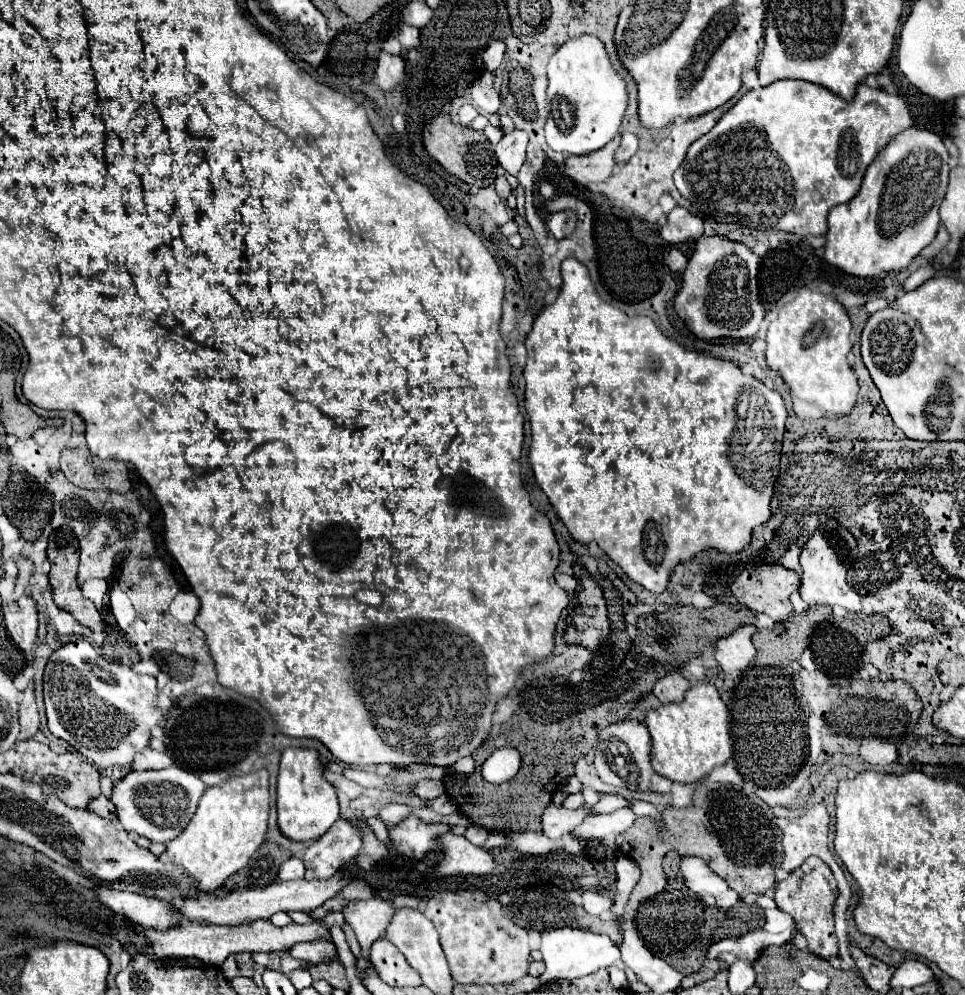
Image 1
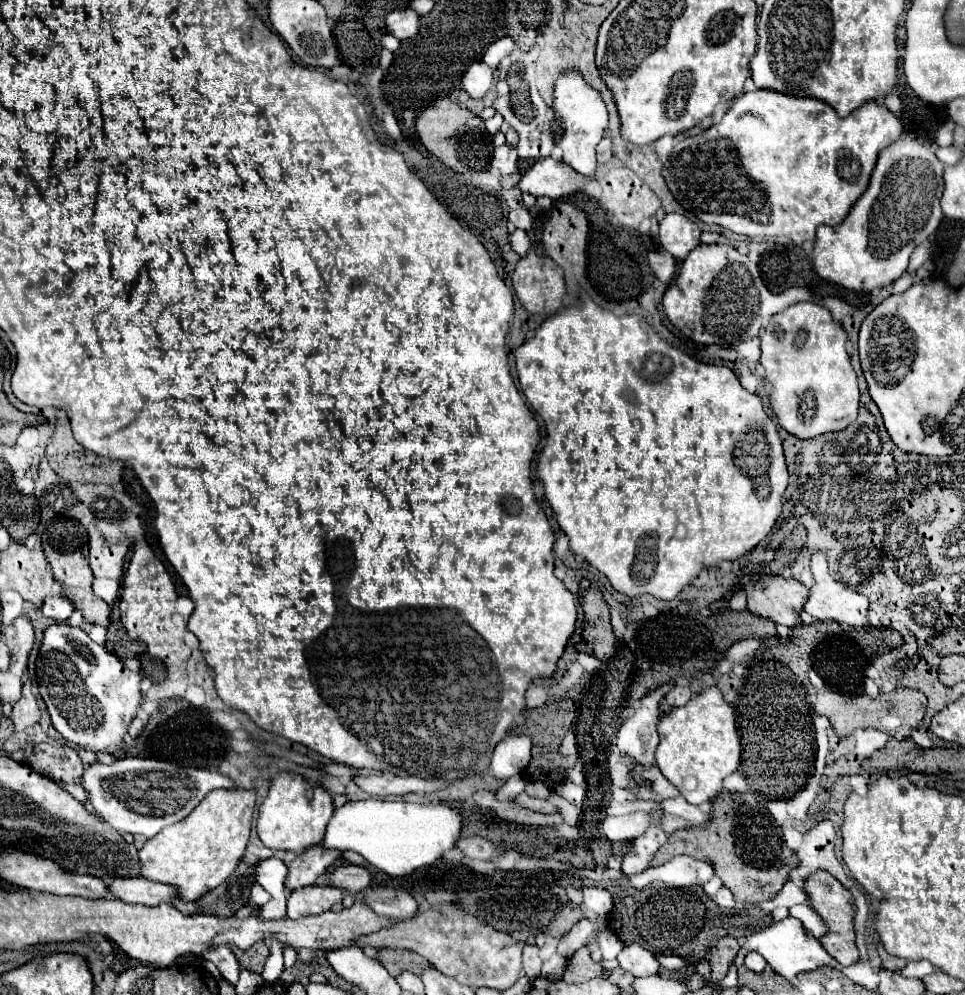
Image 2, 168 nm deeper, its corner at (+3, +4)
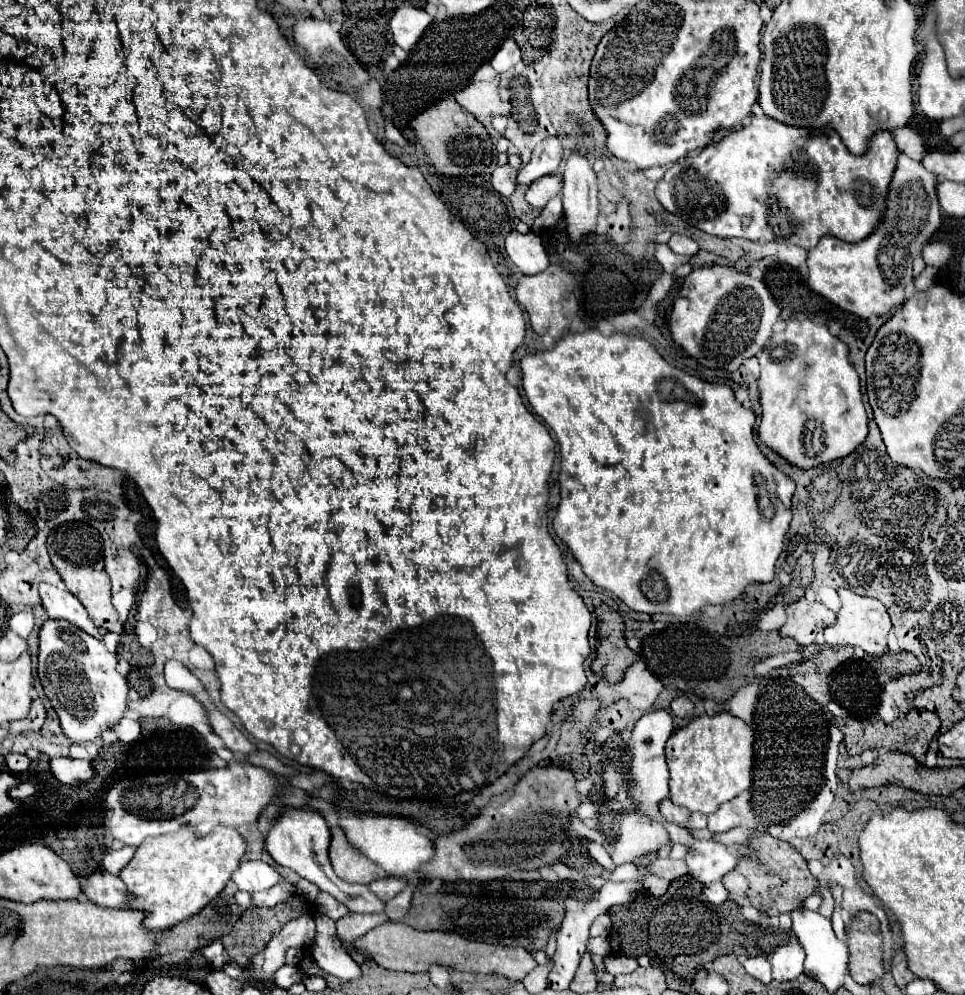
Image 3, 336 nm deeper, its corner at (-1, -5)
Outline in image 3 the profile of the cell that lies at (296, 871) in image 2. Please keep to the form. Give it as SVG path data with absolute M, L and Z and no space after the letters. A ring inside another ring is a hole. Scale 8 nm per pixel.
M280 880L274 888L270 888L266 892L252 894L252 900L254 900L254 906L264 908L264 906L274 906L274 904L278 904L282 900L288 900L292 894L296 894L296 886L286 882L286 880Z

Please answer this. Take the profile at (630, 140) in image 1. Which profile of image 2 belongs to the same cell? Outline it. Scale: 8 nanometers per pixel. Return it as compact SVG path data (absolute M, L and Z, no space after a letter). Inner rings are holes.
M604 137L604 139L598 143L596 153L598 153L598 161L600 161L600 163L606 163L606 161L612 159L612 149L610 149L610 139L608 139L608 137Z

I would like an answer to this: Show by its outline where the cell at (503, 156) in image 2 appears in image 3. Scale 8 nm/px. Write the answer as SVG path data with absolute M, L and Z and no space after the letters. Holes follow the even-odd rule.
M510 164L504 166L496 166L494 174L492 174L492 184L494 188L502 194L502 196L510 196L516 190L516 174L518 170L512 168Z

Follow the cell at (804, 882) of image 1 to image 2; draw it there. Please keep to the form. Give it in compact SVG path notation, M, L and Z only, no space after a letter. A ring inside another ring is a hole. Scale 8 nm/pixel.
M818 871L814 873L808 881L806 881L806 891L810 895L812 907L820 913L820 917L826 921L828 925L828 935L822 939L822 947L844 967L854 965L856 961L860 961L860 951L854 943L856 939L856 931L854 931L854 913L856 913L856 905L852 899L852 893L848 889L844 889L844 885L840 885L840 881L836 881L830 873L826 871Z

